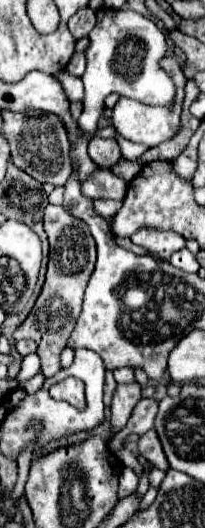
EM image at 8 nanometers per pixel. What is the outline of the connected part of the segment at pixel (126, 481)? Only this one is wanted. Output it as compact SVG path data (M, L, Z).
M125 467L119 475L119 491L117 491L117 499L123 499L127 497L129 493L133 493L137 489L137 475L131 467Z

